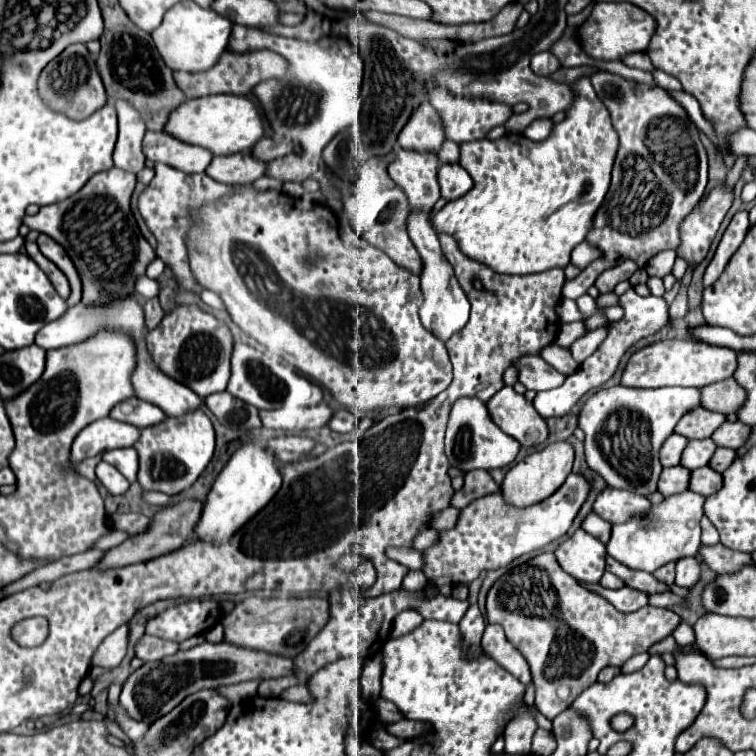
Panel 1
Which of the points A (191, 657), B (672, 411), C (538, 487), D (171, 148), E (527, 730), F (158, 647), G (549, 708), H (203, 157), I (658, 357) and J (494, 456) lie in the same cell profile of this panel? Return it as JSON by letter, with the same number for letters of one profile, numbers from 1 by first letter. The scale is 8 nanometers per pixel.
{"A":1,"B":2,"C":3,"D":4,"E":5,"F":6,"G":7,"H":4,"I":8,"J":9}

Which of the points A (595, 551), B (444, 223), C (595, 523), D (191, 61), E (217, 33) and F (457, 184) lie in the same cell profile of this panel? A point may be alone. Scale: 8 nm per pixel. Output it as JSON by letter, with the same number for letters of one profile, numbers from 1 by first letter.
{"A":1,"B":2,"C":3,"D":4,"E":4,"F":5}

